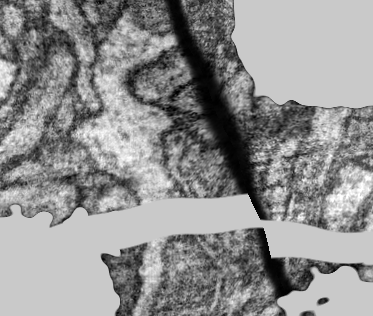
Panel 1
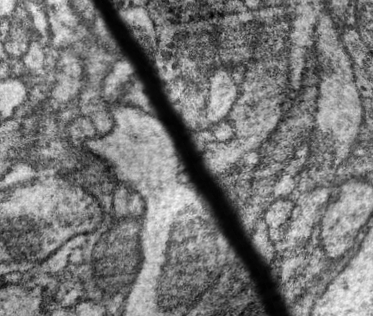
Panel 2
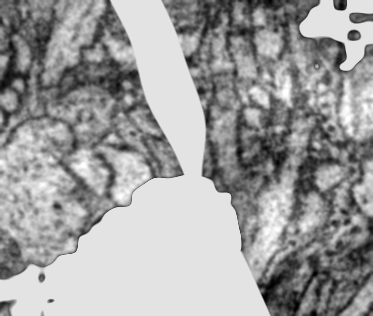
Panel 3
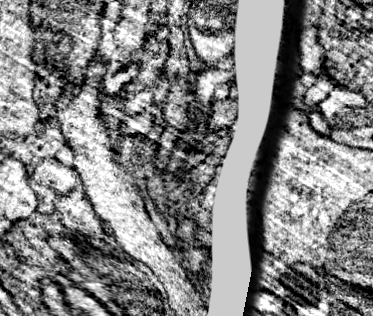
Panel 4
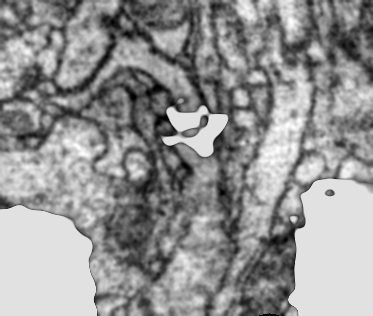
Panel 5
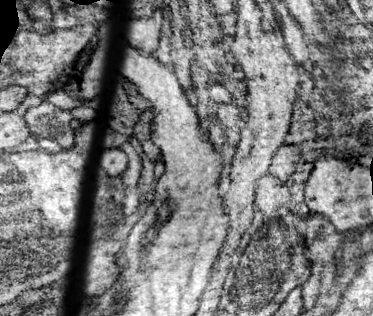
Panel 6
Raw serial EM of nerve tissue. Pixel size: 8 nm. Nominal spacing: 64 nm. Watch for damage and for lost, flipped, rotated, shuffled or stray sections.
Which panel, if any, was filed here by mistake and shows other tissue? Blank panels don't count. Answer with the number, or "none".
none

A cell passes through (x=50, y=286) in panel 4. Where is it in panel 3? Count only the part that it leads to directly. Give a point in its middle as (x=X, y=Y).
(x=325, y=291)

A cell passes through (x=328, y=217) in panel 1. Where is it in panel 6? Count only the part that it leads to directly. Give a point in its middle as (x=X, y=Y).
(x=346, y=194)

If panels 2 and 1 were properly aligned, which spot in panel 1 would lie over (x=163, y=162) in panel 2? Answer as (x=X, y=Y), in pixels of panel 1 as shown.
(x=157, y=147)

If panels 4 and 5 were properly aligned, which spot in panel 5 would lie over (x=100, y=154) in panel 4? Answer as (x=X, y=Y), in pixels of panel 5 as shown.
(x=271, y=153)

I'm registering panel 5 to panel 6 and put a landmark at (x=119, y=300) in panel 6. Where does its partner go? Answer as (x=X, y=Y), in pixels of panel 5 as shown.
(x=150, y=303)

